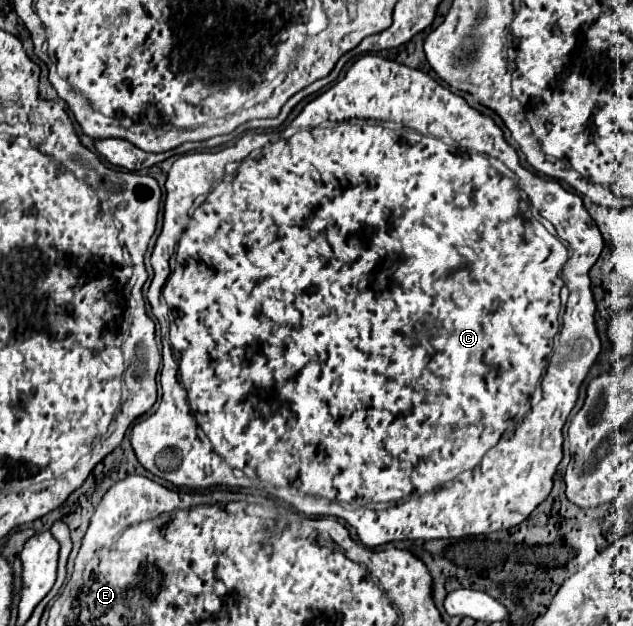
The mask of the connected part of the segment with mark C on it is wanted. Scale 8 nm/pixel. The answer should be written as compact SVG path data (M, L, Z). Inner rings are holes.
M367 53L367 55L363 55L363 57L359 57L359 59L357 59L357 61L355 61L355 63L353 63L353 65L351 65L351 69L349 69L349 71L347 71L347 73L345 73L345 77L343 77L343 79L341 79L341 81L337 81L337 83L335 83L335 85L333 85L333 87L329 87L329 89L327 89L327 91L323 91L323 93L321 93L321 95L317 95L317 97L315 97L315 99L313 99L313 101L309 101L309 103L307 103L307 105L305 105L305 107L303 107L303 111L301 111L301 113L299 113L299 115L297 115L297 117L295 117L295 119L293 119L293 121L292 121L292 122L291 122L291 123L289 123L289 124L288 124L288 125L286 125L286 126L284 126L284 127L283 127L283 128L281 128L281 129L280 129L280 130L279 130L279 131L275 131L275 132L272 132L272 133L276 133L276 134L277 134L277 135L275 135L275 134L274 134L274 135L273 135L273 137L271 137L271 133L269 133L269 132L267 132L267 133L259 133L259 135L251 135L251 133L247 133L247 135L243 135L243 137L241 137L241 139L239 139L239 141L237 141L237 143L235 143L235 145L231 145L231 147L225 147L225 149L221 149L221 151L217 151L217 153L211 153L211 151L209 151L209 153L185 153L185 155L183 155L183 157L179 157L179 159L177 159L177 161L175 161L175 163L173 163L173 167L171 167L171 169L169 169L169 177L167 177L167 183L165 183L165 187L167 187L167 199L165 199L165 219L163 219L163 231L161 231L161 235L159 235L159 237L157 237L157 243L155 243L155 247L153 247L153 253L151 253L151 267L153 267L153 273L155 273L155 275L153 275L153 281L151 281L151 285L149 285L149 291L147 291L147 301L149 301L149 303L151 303L151 311L153 311L153 315L155 315L155 317L157 317L157 319L159 319L159 323L161 323L161 329L163 329L163 335L165 335L165 333L167 333L167 305L169 305L169 321L171 321L171 346L169 346L169 345L168 345L168 344L167 344L167 343L168 343L168 340L167 340L167 339L162 339L162 341L165 341L165 342L162 342L162 343L163 343L163 349L162 349L162 369L161 369L161 391L163 391L163 395L161 395L161 403L159 403L159 409L157 409L157 411L155 411L155 413L153 413L153 415L149 415L149 417L145 417L145 419L143 419L143 421L139 421L139 423L137 423L137 425L135 425L135 427L133 427L133 431L131 431L131 445L133 445L133 449L135 449L135 455L137 455L137 459L139 459L139 463L141 463L141 465L143 465L143 467L145 467L145 469L147 469L147 471L151 471L151 473L153 473L153 475L157 475L157 477L161 477L161 479L165 479L165 481L169 481L169 483L173 483L173 485L175 485L175 487L187 487L187 489L213 489L213 487L239 487L239 488L240 488L240 487L241 487L241 488L252 488L252 487L263 487L263 489L267 489L267 484L268 484L268 485L271 485L271 495L275 495L275 497L277 497L277 498L279 498L279 499L280 499L280 500L283 500L283 501L285 501L285 502L286 502L286 503L288 503L288 504L289 504L289 505L293 505L293 508L294 508L294 509L295 509L295 510L297 510L297 511L298 511L298 512L301 512L301 513L303 513L303 514L305 514L305 515L306 515L306 516L312 516L312 517L316 517L316 516L318 516L318 515L319 515L319 516L330 516L330 515L333 515L333 516L336 516L336 517L341 517L341 519L345 519L345 521L347 521L347 523L349 523L349 525L351 525L351 527L355 527L355 531L357 531L357 535L359 535L359 539L361 539L361 543L363 543L363 545L367 545L367 547L377 547L377 545L383 545L383 543L389 543L389 541L399 541L399 539L451 539L451 537L455 537L455 539L459 539L459 537L465 537L465 535L481 535L481 533L493 533L493 531L499 531L499 529L511 529L511 527L515 527L515 525L519 525L519 523L521 523L521 521L523 521L523 519L525 519L525 517L527 517L527 515L529 515L529 513L531 513L531 511L533 511L533 509L535 509L535 507L537 507L537 505L539 505L539 503L541 503L541 501L543 501L543 499L545 499L545 497L547 497L547 495L549 495L549 493L551 493L551 489L553 489L553 475L555 475L555 473L557 473L557 467L559 467L559 463L561 463L561 459L563 459L563 449L561 449L561 445L563 445L563 435L561 435L561 429L563 429L563 425L565 425L565 421L567 421L567 415L569 415L569 413L571 413L571 409L573 409L573 407L575 407L575 401L577 401L577 393L579 393L579 387L581 387L581 383L583 383L583 379L585 379L585 377L587 377L587 373L589 373L589 369L591 369L591 365L593 365L593 363L595 363L595 359L597 359L597 355L599 355L599 351L601 351L601 339L599 339L599 331L597 331L597 325L595 325L595 301L593 301L593 293L591 293L591 279L589 279L589 269L591 269L591 267L593 267L593 265L594 265L594 264L595 264L595 261L597 261L597 257L599 257L599 253L601 253L601 249L603 249L603 237L601 237L601 233L599 233L599 229L597 229L597 225L595 225L595 221L593 221L593 219L591 219L591 215L589 215L589 213L587 213L587 209L585 209L585 207L583 207L583 201L581 201L581 199L579 199L579 195L577 195L577 193L571 193L571 191L565 191L565 189L563 189L563 187L561 187L561 185L559 185L559 183L557 183L557 181L549 181L549 179L543 179L543 177L539 177L539 175L537 175L537 173L533 173L533 171L527 171L527 169L523 169L523 167L521 167L521 163L519 163L519 157L517 157L517 153L515 153L515 149L513 149L513 147L511 147L511 145L509 145L509 143L507 143L507 141L505 141L505 135L503 135L503 131L501 131L501 129L499 129L499 127L497 127L497 125L495 125L495 121L493 121L493 119L491 119L491 117L487 117L487 115L485 115L485 113L481 113L481 111L477 111L477 109L475 109L475 107L471 107L471 105L469 105L469 103L467 103L467 101L465 101L465 99L463 99L463 97L461 97L461 95L455 95L455 93L451 93L451 91L449 91L449 89L445 89L445 87L443 87L443 85L439 85L439 83L437 83L437 81L435 81L435 79L433 79L433 77L431 77L431 75L427 75L427 73L425 73L425 71L419 71L419 69L411 69L411 67L407 67L407 65L401 65L401 63L397 63L397 61L389 61L389 59L383 59L383 57L381 57L381 56L379 56L379 55L373 55L373 54L370 54L370 53ZM349 119L373 119L373 121L383 121L383 123L371 123L371 125L369 125L369 123L341 123L341 121L349 121ZM485 155L491 155L491 157L495 157L495 159L499 159L499 161L501 161L501 163L505 163L505 165L507 165L507 167L509 167L509 169L511 169L511 171L513 171L513 173L515 173L515 175L517 175L517 177L519 177L519 187L521 187L521 189L523 189L523 191L525 191L525 193L527 193L527 197L529 197L529 201L531 201L531 205L533 205L533 207L535 207L535 209L537 209L537 211L539 211L539 213L541 213L541 215L543 215L543 217L545 217L545 219L549 219L549 221L551 221L551 223L553 223L553 227L555 227L555 229L557 229L557 235L559 235L559 239L561 239L561 241L565 241L565 243L567 243L567 245L571 245L571 249L573 249L573 253L571 253L571 257L569 257L569 261L567 261L567 249L565 249L565 245L563 245L563 243L561 243L561 241L559 241L559 239L557 239L557 237L553 237L553 235L551 235L551 233L549 233L549 231L547 231L547 229L545 229L545 227L543 227L543 225L541 225L541 223L539 223L539 221L537 221L537 219L535 219L535 217L533 217L533 213L531 213L531 211L529 211L529 207L525 207L525 209L523 209L523 211L521 211L521 193L519 193L519 189L517 189L517 185L515 185L515 183L513 183L513 179L509 179L509 177L505 177L505 175L503 175L503 173L499 173L499 171L497 171L497 169L495 169L495 167L493 167L493 165L491 165L491 163L489 163L489 159L487 159L487 157L485 157ZM175 245L177 245L177 253L175 253L175 269L173 269L173 273L171 273L171 269L169 269L169 259L171 259L171 255L173 255L173 251L175 251ZM561 269L563 269L563 279L565 279L565 285L567 285L567 287L569 287L569 301L567 301L567 307L565 307L565 315L563 315L563 329L561 329L561 333L559 333L559 347L557 347L557 349L555 349L555 351L553 351L553 353L551 353L551 347L553 347L553 337L555 337L555 335L557 335L557 333L558 333L558 332L559 332L559 329L560 329L560 325L561 325L561 323L560 323L560 321L559 321L559 313L560 313L560 309L561 309L561 301L559 301L559 291L561 291L561 287L563 287L563 279L561 279L561 277L559 277L559 273L561 273ZM541 375L543 375L543 377L542 377L542 381L541 381L541 388L542 388L542 392L543 392L543 399L541 399L541 401L539 401L539 403L537 403L537 405L535 405L535 407L533 407L533 409L531 409L531 395L533 395L533 391L535 391L535 387L537 387L537 381L539 381L539 377L541 377ZM345 503L349 503L349 505L351 505L351 507L349 507L349 509L345 509ZM373 503L391 503L391 505L379 505L379 507L377 507L377 509L373 509Z

